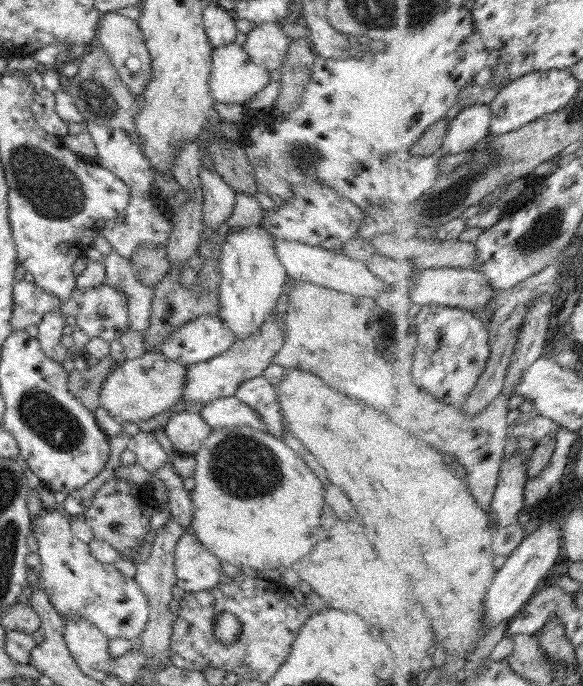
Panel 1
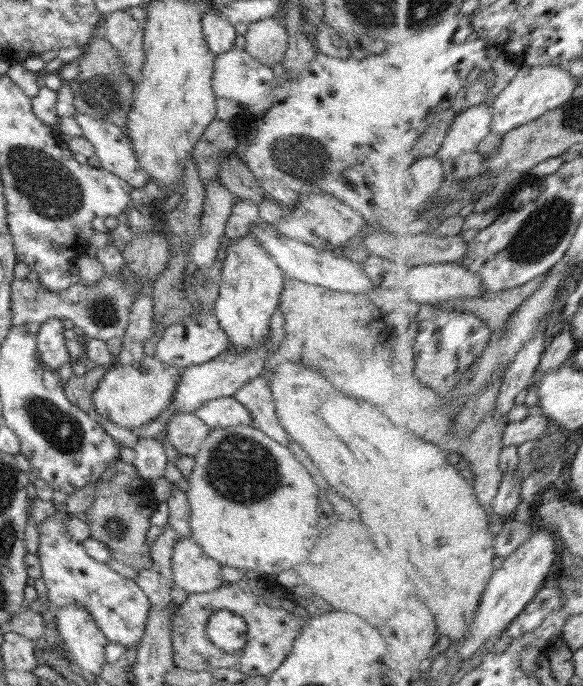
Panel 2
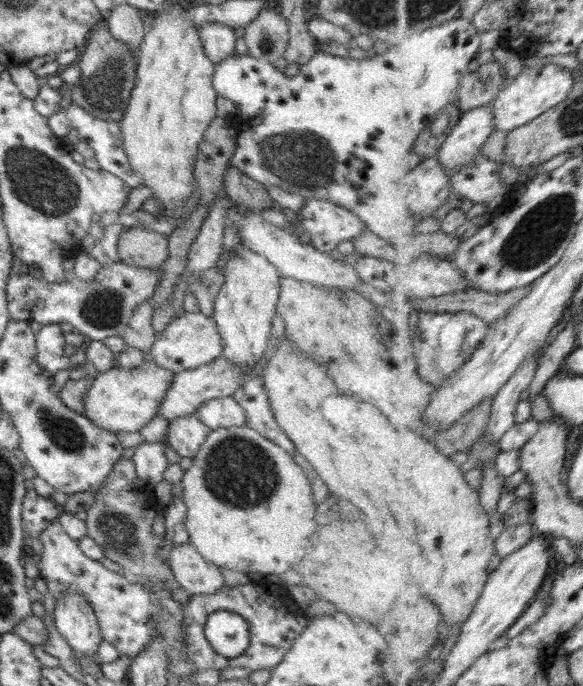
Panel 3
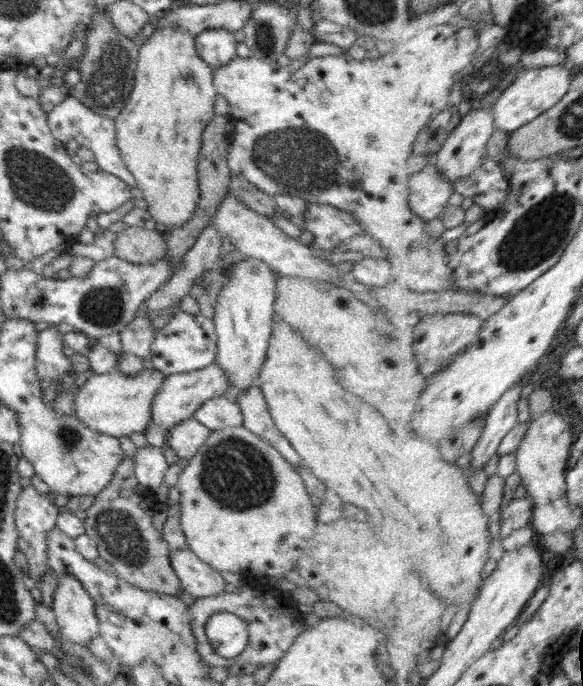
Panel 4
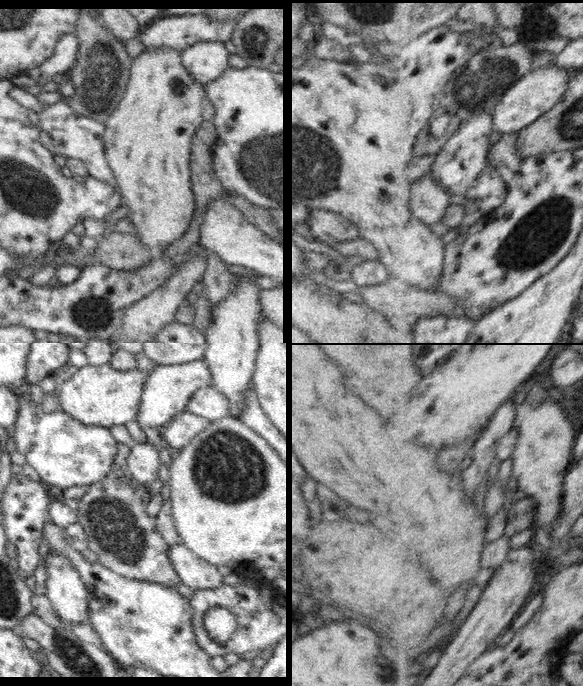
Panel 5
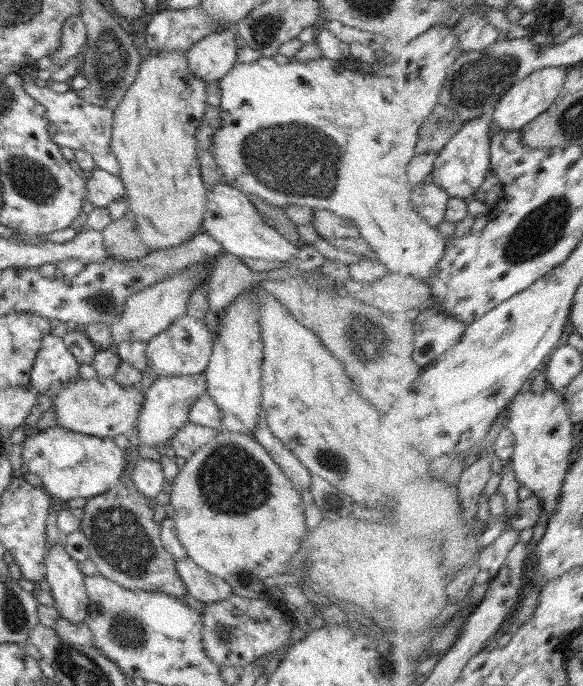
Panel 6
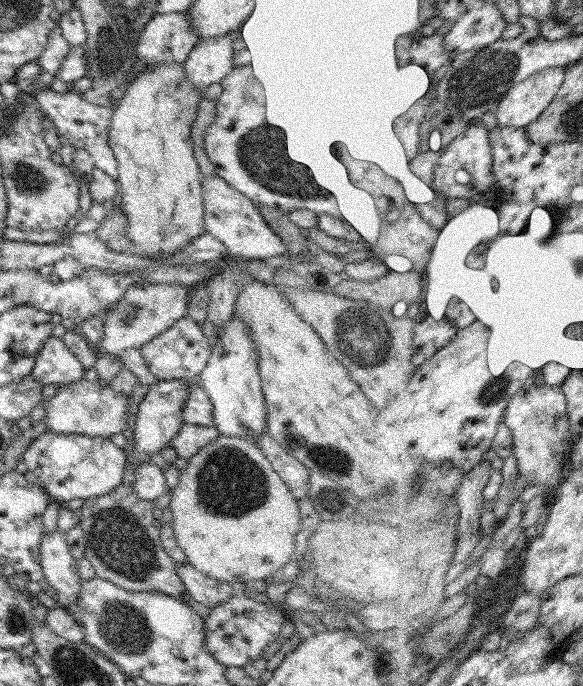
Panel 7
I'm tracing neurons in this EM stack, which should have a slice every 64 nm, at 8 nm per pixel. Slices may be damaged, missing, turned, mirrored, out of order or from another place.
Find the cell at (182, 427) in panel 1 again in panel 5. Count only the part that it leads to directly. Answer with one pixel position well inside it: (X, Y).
(181, 430)

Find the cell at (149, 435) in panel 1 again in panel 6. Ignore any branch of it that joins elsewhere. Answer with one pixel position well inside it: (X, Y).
(147, 476)

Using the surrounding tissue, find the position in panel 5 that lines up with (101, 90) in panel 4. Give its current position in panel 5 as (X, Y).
(92, 99)

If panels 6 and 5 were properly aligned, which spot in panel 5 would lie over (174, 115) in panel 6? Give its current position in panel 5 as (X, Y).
(165, 124)

